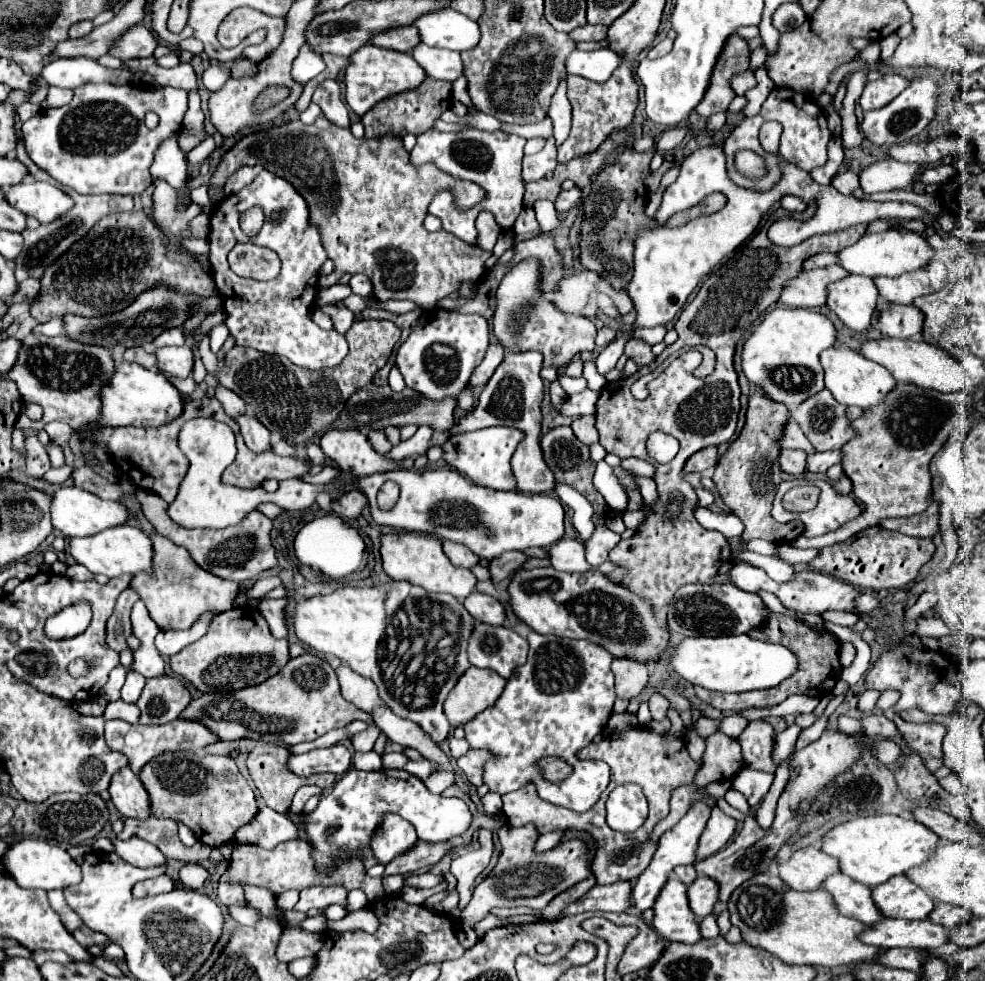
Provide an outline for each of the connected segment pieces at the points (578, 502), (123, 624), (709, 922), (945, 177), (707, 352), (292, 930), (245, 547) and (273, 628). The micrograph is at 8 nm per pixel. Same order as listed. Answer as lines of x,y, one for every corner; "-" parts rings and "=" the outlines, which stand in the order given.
555,485
555,495
573,509
573,527
579,531
581,539
587,541
593,533
593,523
591,523
591,515
593,515
593,505
575,489
567,487
567,485
=
125,589
119,595
115,611
107,621
107,643
115,651
123,651
127,647
125,639
127,639
127,635
131,635
129,613
131,613
131,607
133,607
135,601
139,601
139,595
131,589
=
707,915
703,921
699,921
699,931
701,931
701,937
717,937
719,935
719,927
717,927
717,921
713,915
=
939,165
935,168
926,169
918,175
920,181
925,185
944,184
956,175
956,169
953,165
=
699,345
697,350
701,353
703,359
698,369
694,371
694,375
698,378
704,378
713,373
715,367
715,353
703,345
=
285,927
277,947
277,959
283,963
291,963
295,959
315,955
321,947
323,937
319,933
309,933
299,927
=
141,489
141,491
137,491
135,499
141,505
141,511
143,511
145,519
163,537
171,539
175,545
185,547
191,553
191,559
195,559
195,563
201,569
205,569
205,571
209,571
209,573
213,573
213,575
217,575
221,579
243,583
243,581
253,579
259,573
263,573
267,569
273,569
277,565
275,549
271,547
271,537
269,537
269,531
273,527
273,521
267,519
259,511
251,511
241,523
237,523
233,527
225,527
225,529
187,529
187,527
177,525
167,515
167,507
169,505
159,495
=
271,599
271,601
263,601
259,605
259,613
265,617
271,635
277,639
283,639
287,635
287,627
285,627
285,619
283,619
285,605
287,605
287,599

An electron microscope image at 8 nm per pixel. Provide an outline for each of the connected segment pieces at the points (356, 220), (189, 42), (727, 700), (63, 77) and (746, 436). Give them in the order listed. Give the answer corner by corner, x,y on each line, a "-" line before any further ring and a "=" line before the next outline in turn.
319,117
313,125
303,125
301,121
283,123
271,129
259,129
255,133
243,135
219,161
217,169
211,175
209,189
219,189
225,185
227,177
243,167
243,165
263,165
267,171
281,175
307,199
311,207
311,223
319,225
323,235
323,247
327,247
329,259
335,263
335,275
343,275
345,271
365,273
373,283
375,299
409,299
425,309
433,309
439,299
457,293
463,283
475,283
485,273
485,261
493,255
491,251
483,251
473,247
451,233
427,233
423,229
423,219
427,215
427,207
431,199
439,191
451,191
455,197
455,205
463,211
481,203
487,193
475,183
457,179
441,171
435,163
425,163
421,167
413,167
409,161
409,153
401,143
399,135
383,135
375,139
357,139
351,129
333,125
325,117
=
191,37
191,38
185,39
182,42
182,45
178,45
176,49
177,49
177,55
180,54
182,49
185,49
191,53
195,53
195,55
199,55
199,53
203,53
204,46
201,41
=
769,613
767,615
767,621
759,629
747,631
747,635
751,639
759,639
759,641
767,641
767,643
779,643
779,645
787,647
789,651
795,653
795,657
799,661
799,667
797,667
797,671
791,677
787,677
779,685
775,685
771,689
763,689
763,691
747,691
747,693
723,695
723,693
707,691
703,687
695,687
697,697
701,701
709,703
711,707
721,709
721,711
743,711
743,709
753,709
753,707
773,707
773,705
779,705
789,695
823,697
823,695
831,693
833,687
835,687
835,683
839,681
839,675
841,675
841,665
839,665
839,639
833,633
829,633
825,629
809,627
803,621
797,621
797,619
787,617
787,615
=
75,57
75,59
53,59
41,71
41,81
63,87
75,89
87,81
109,81
109,83
129,83
131,73
119,69
101,67
95,59
=
755,391
749,399
749,409
747,409
747,421
737,437
725,451
725,455
719,459
719,463
713,469
713,483
717,485
721,501
731,509
733,515
737,515
745,531
741,535
743,541
751,539
765,539
769,543
791,543
803,533
801,521
791,521
791,523
777,523
769,515
769,507
773,501
773,495
777,493
777,485
783,479
791,479
791,475
783,473
777,463
779,455
779,431
783,429
783,423
789,419
787,407
779,403
771,403
769,399
763,399
759,391

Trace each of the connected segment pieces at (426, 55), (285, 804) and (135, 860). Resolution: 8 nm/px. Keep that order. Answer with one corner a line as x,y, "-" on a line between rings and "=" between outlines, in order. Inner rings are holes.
419,43
419,47
415,47
409,53
419,67
433,79
441,79
441,81
455,81
457,77
461,77
463,65
459,59
459,53
455,51
447,51
447,49
435,49
435,47
425,47
423,43
=
265,743
265,745
257,745
247,759
247,767
249,767
249,775
255,783
255,787
259,789
261,797
265,799
267,807
275,809
277,813
287,813
291,799
295,795
295,791
303,785
317,785
321,789
329,789
335,783
335,775
333,773
319,773
319,775
311,775
307,779
299,779
297,775
291,775
285,767
287,763
287,745
275,745
275,743
=
113,837
111,843
115,847
115,853
135,867
151,867
151,865
165,863
165,855
155,845
151,845
143,839
133,837
133,839
121,841
121,839

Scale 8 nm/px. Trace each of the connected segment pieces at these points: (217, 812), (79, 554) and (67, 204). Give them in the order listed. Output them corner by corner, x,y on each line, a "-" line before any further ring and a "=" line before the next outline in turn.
167,751
151,759
141,769
139,779
149,793
151,815
169,817
187,825
197,841
209,847
231,845
237,827
249,823
257,813
255,795
231,757
205,755
193,759
189,751
=
131,525
111,527
107,531
95,533
91,537
73,537
69,543
71,557
85,565
91,573
101,573
107,577
119,577
119,575
135,575
139,571
151,571
151,541
149,537
139,529
=
41,181
11,185
5,189
5,199
11,203
11,207
39,219
41,223
51,223
51,219
67,213
73,207
71,197
67,197
59,187

